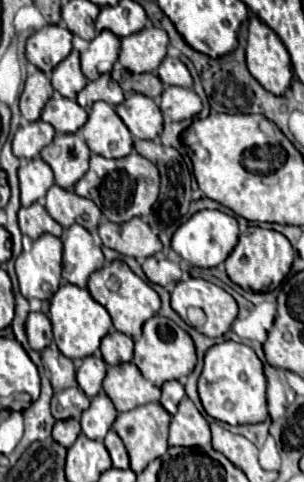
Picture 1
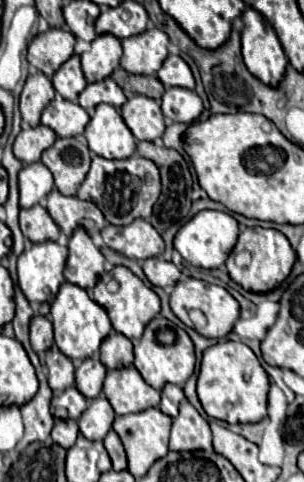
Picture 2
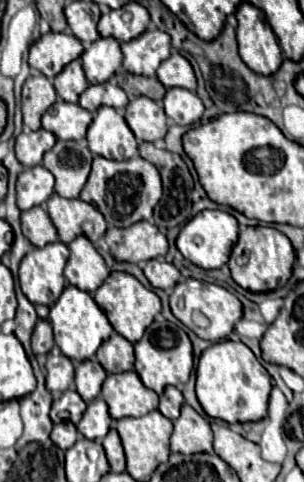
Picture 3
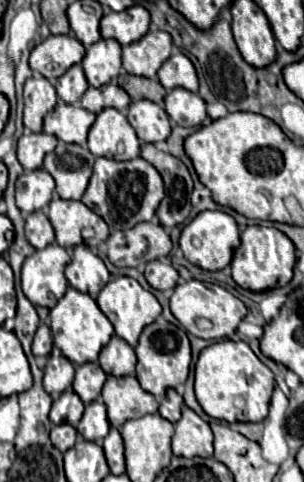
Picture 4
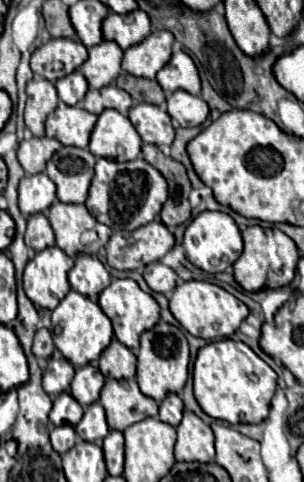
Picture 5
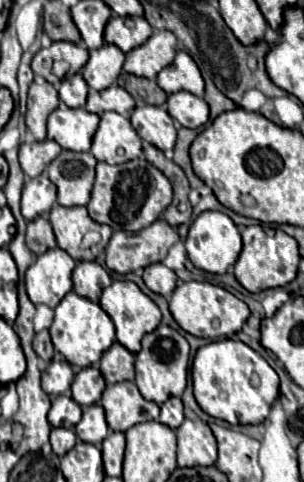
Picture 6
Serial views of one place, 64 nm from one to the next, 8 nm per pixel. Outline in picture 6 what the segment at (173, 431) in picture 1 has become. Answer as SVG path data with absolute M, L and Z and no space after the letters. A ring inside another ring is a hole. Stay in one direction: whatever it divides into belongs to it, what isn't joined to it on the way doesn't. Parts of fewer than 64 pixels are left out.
M184 418L178 434L178 466L210 466L216 462L216 438L202 420Z

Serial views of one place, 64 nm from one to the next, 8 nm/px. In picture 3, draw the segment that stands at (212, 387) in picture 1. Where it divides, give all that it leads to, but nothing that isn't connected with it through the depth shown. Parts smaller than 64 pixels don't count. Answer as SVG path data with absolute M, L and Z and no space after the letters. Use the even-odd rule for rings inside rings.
M224 340L202 352L196 370L196 396L210 418L220 418L228 424L262 420L266 416L270 390L270 374L246 344Z

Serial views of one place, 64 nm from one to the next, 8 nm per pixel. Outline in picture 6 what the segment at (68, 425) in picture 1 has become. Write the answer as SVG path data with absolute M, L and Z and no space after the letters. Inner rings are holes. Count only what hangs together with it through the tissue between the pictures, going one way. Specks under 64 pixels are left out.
M52 428L50 444L52 444L52 450L54 450L58 456L64 456L68 450L74 448L74 444L76 444L76 434L74 434L72 428Z

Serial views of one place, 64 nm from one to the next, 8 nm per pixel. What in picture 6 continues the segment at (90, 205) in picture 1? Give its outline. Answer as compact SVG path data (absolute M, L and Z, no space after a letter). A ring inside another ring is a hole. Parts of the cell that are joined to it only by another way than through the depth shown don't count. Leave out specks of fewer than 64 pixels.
M56 204L56 206L52 206L48 220L54 228L54 236L58 240L58 246L62 250L66 250L74 260L94 260L96 254L108 244L108 238L112 234L112 230L108 226L94 222L88 216L88 210L84 206L70 206L68 208L68 206ZM88 230L98 230L102 234L102 242L96 246L94 254L92 254L92 250L84 250L80 246L82 236Z

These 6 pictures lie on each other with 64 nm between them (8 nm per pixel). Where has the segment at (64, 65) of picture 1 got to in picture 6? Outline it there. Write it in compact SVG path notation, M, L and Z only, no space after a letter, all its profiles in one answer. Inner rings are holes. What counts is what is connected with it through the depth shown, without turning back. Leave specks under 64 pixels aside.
M76 72L76 74L72 74L60 82L58 94L60 94L60 100L68 108L80 108L86 100L88 84L84 84L84 78L80 76L80 72Z

